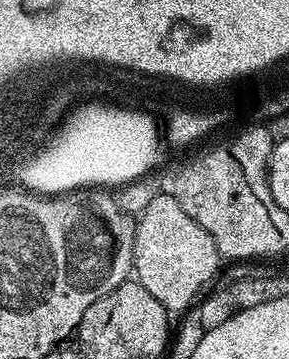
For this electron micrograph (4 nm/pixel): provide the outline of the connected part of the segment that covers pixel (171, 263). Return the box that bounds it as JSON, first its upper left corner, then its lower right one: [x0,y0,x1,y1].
[133,194,219,313]

